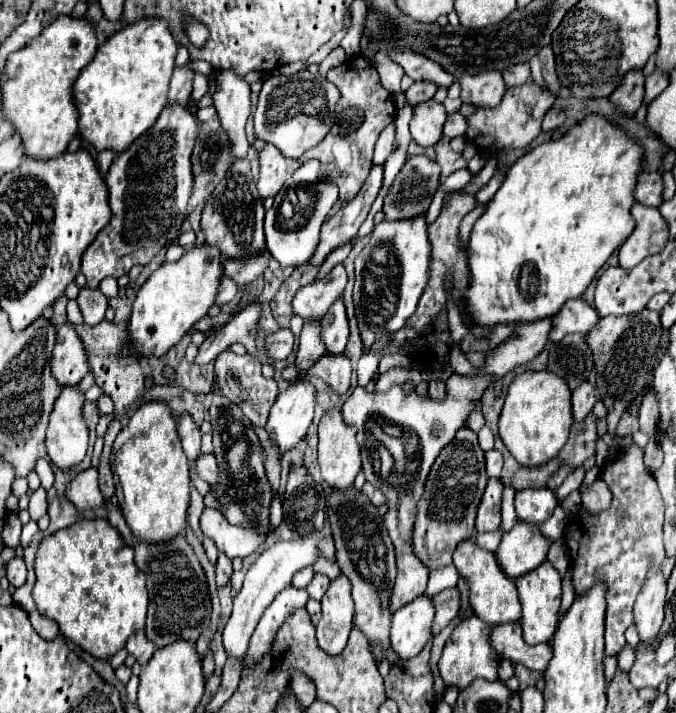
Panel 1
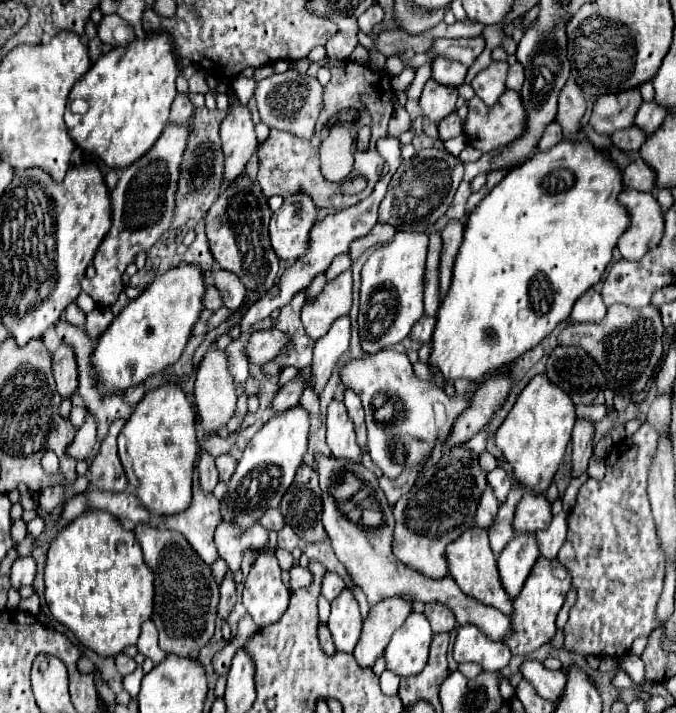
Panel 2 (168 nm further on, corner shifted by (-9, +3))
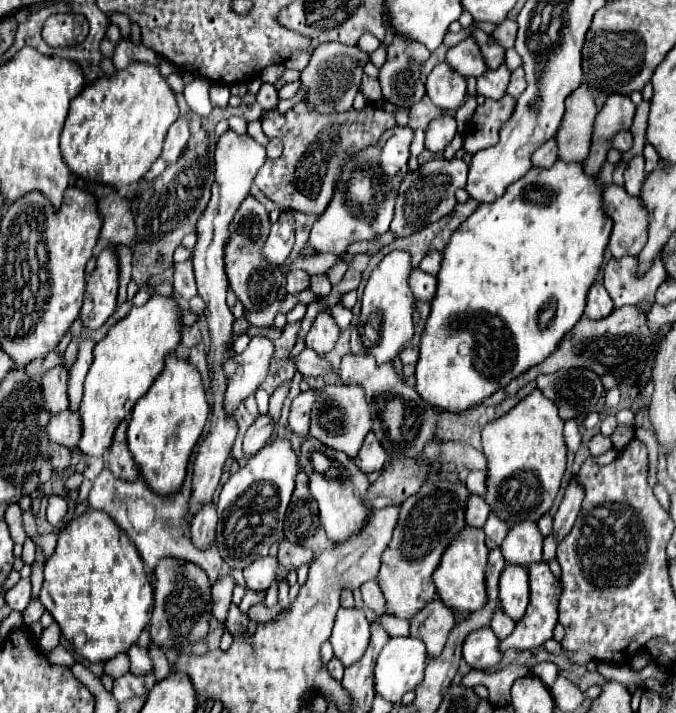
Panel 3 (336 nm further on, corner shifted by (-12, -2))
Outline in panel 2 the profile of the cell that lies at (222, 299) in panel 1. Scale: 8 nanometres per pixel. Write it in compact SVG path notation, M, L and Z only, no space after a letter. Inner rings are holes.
M211 285L205 293L205 309L211 309L211 311L217 311L223 307L223 299L221 299L221 293L217 291L215 285Z

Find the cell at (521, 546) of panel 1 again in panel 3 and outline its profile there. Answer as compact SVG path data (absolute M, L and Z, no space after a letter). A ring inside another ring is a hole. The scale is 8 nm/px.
M508 564L500 576L500 608L514 622L520 622L528 606L528 572L524 566Z

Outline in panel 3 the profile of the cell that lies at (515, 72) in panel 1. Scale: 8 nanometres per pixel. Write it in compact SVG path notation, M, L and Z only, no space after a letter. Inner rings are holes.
M516 68L512 72L512 78L510 78L510 84L508 84L508 94L512 98L518 98L522 92L526 90L526 80L524 80L524 70L522 68Z

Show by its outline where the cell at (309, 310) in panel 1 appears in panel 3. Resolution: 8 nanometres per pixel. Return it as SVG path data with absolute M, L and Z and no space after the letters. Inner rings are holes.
M320 312L316 316L310 332L306 334L306 346L312 348L316 354L324 356L334 348L334 344L338 342L338 336L340 336L338 324L332 320L330 314Z

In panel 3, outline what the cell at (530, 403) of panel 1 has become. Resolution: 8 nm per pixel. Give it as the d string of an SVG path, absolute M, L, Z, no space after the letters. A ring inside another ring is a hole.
M540 390L530 392L510 412L484 426L482 446L488 458L484 500L490 512L500 516L508 528L524 520L538 522L552 508L566 470L562 428L564 420L558 416L558 408Z

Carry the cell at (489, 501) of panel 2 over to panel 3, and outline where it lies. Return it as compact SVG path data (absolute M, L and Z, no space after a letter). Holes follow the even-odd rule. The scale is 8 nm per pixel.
M470 494L468 504L466 504L466 524L472 528L482 528L486 524L488 514L490 514L490 508L484 502L484 498Z

